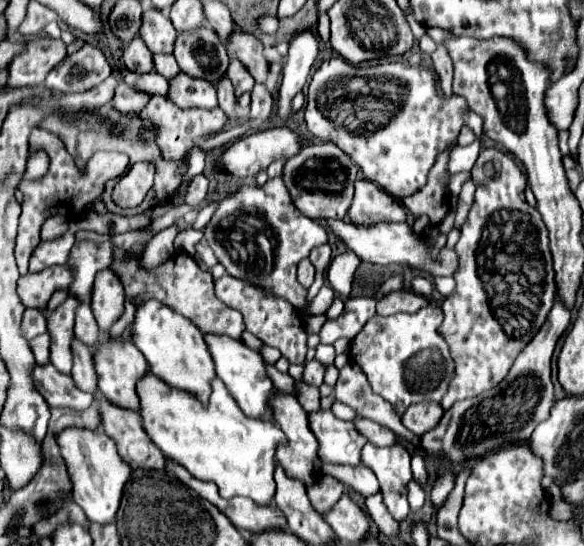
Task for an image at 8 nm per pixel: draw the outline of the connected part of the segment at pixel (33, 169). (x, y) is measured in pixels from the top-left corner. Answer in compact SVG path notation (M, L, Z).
M36 151L36 153L32 153L32 155L28 157L28 169L26 169L26 173L24 173L24 179L42 177L42 175L46 173L46 169L48 169L48 157L46 157L46 153Z

